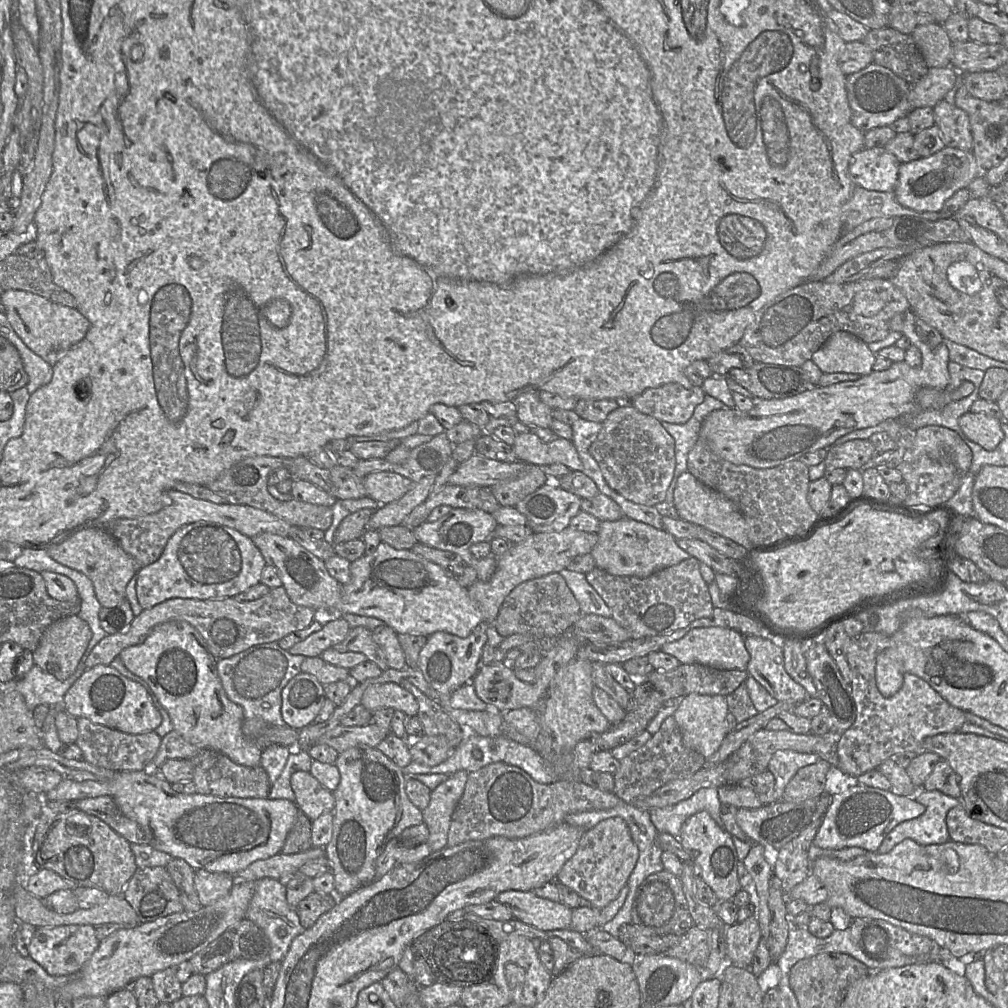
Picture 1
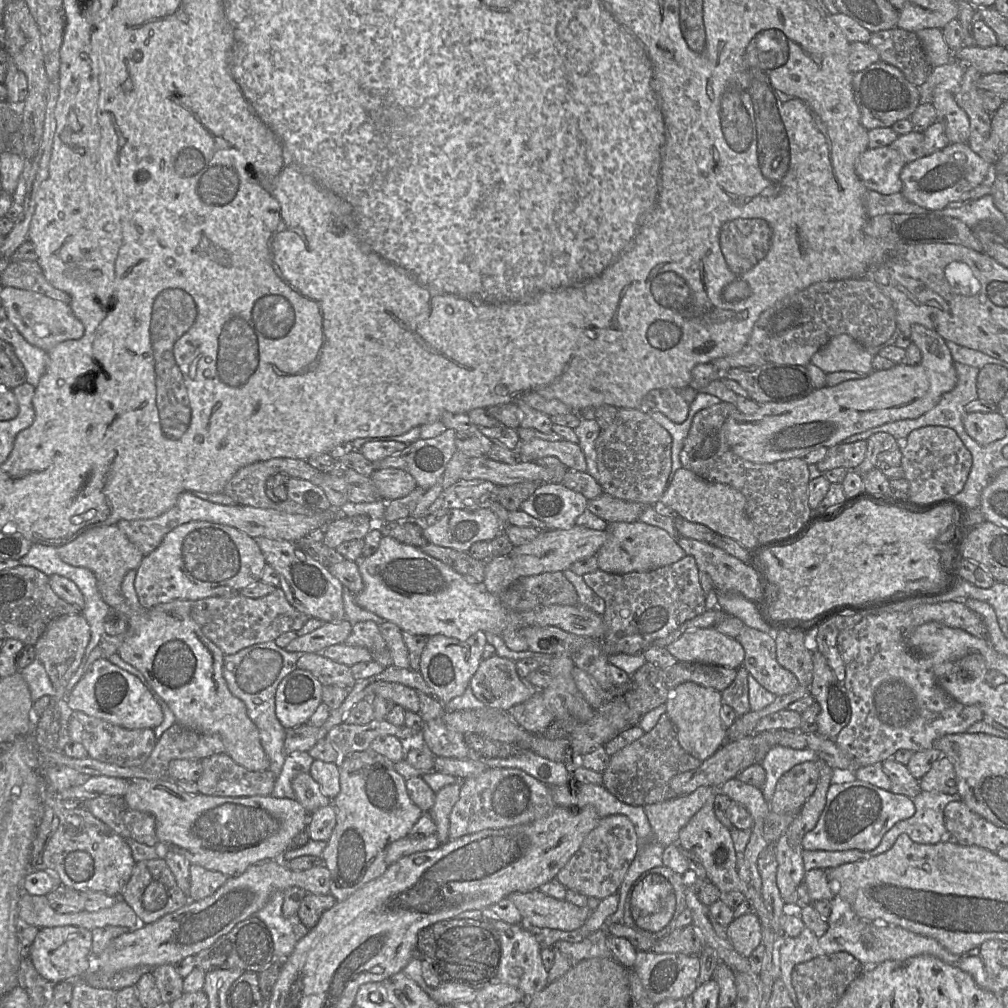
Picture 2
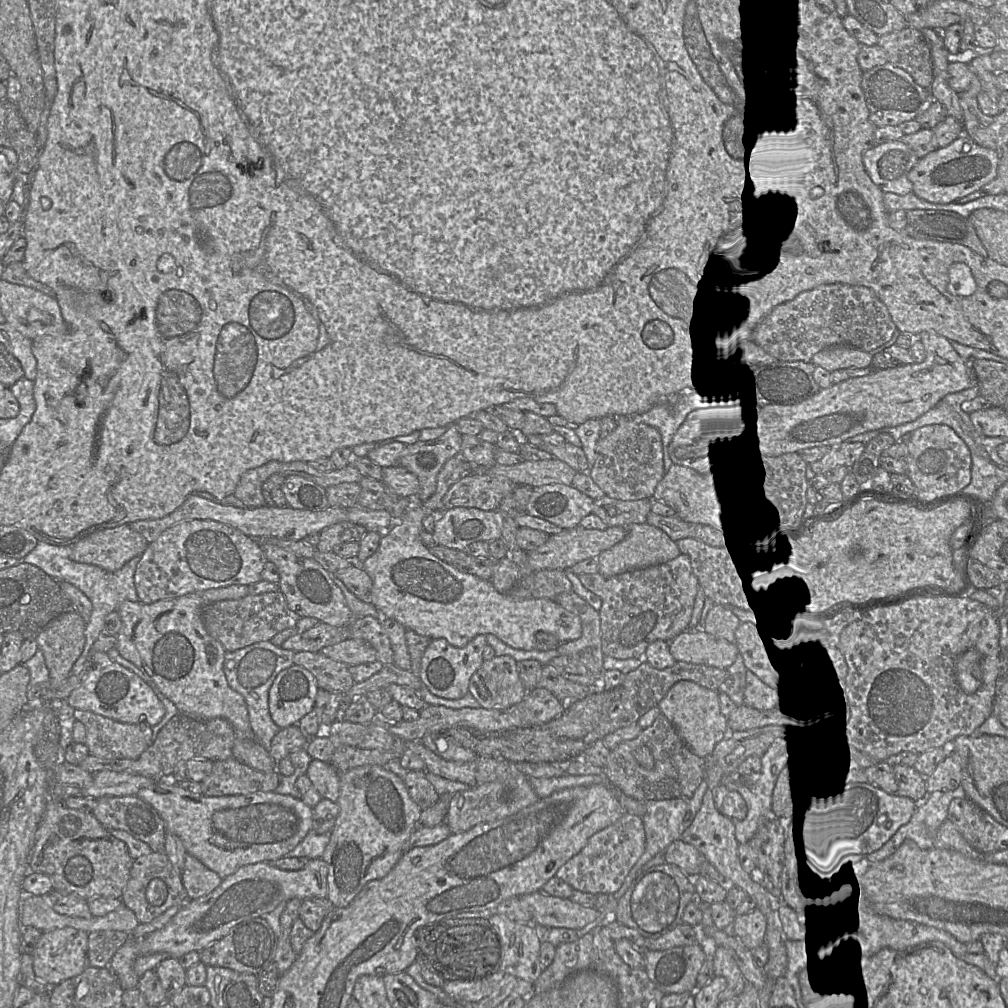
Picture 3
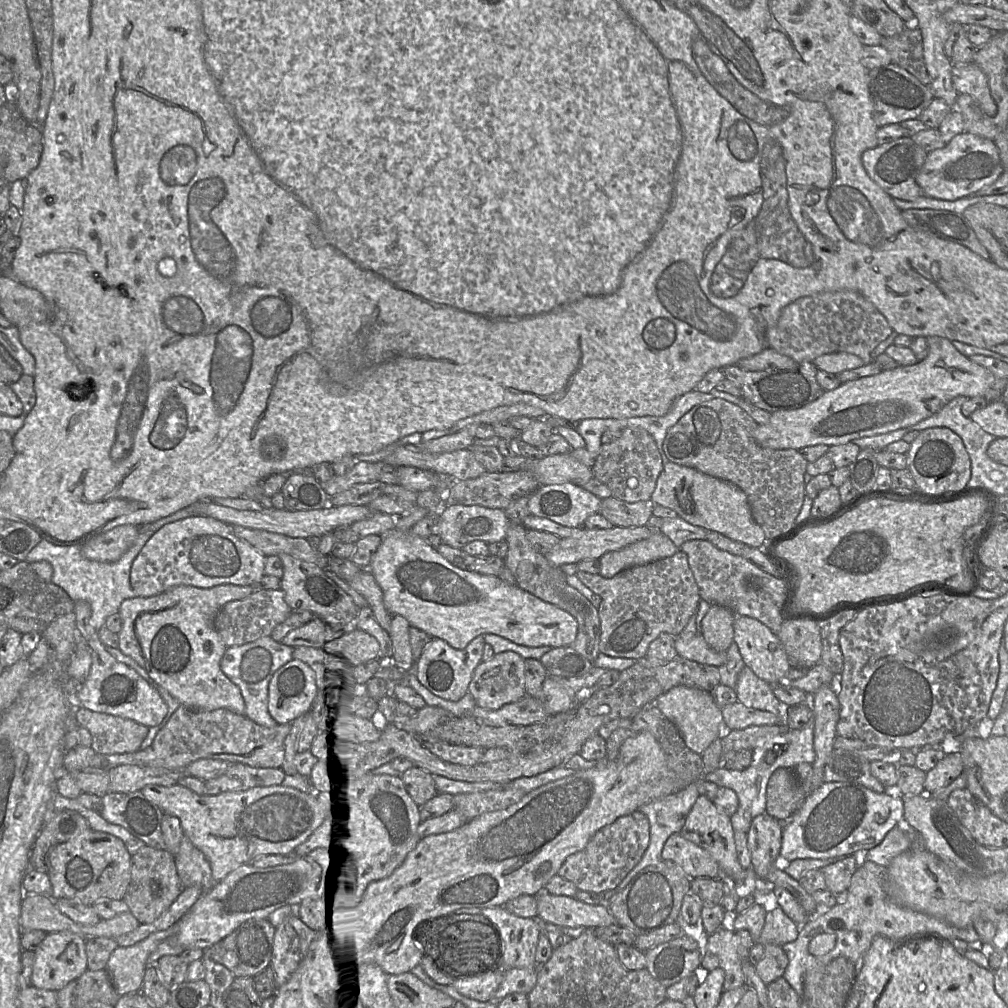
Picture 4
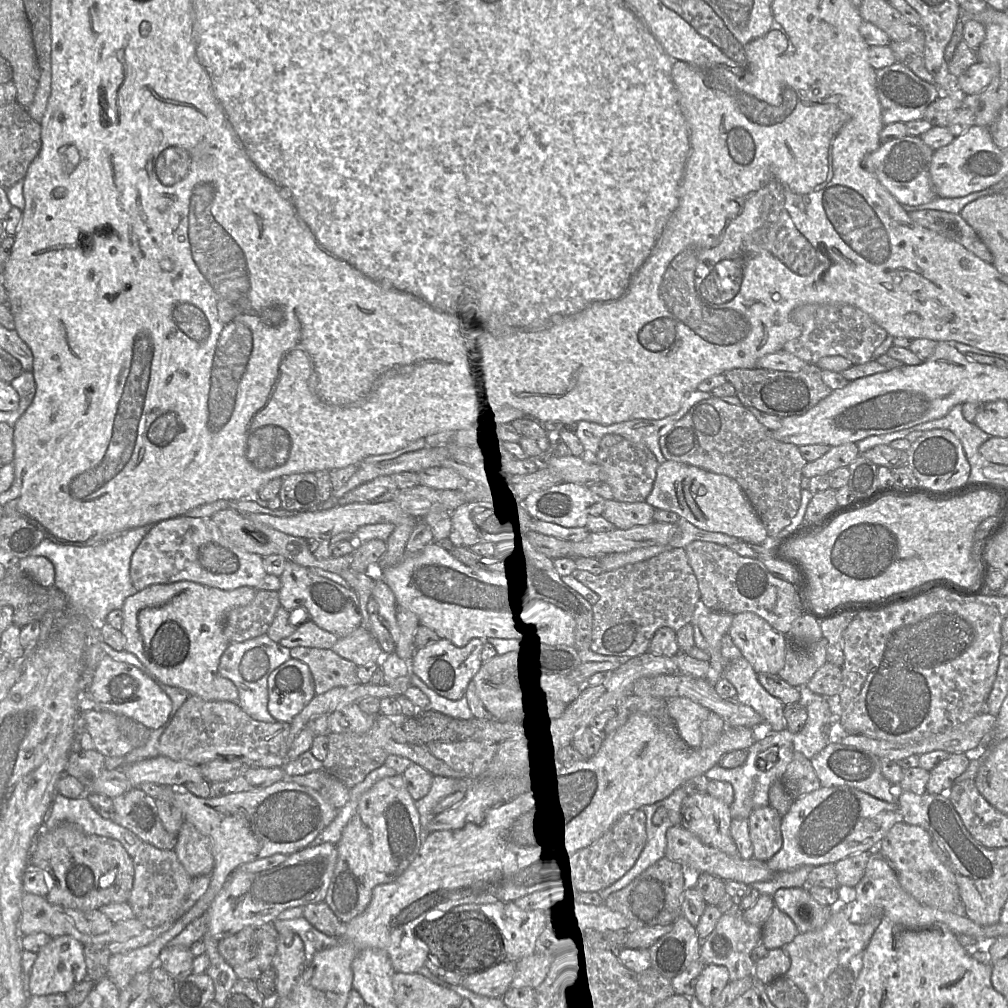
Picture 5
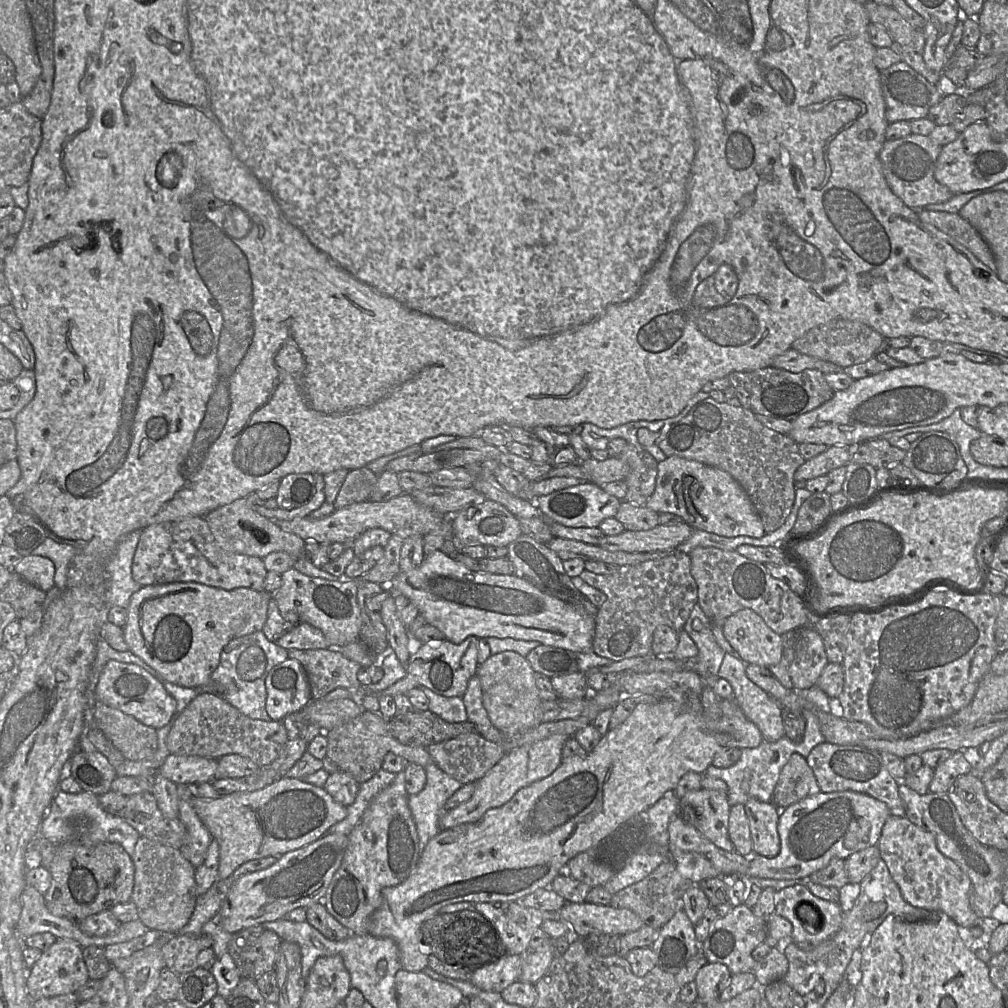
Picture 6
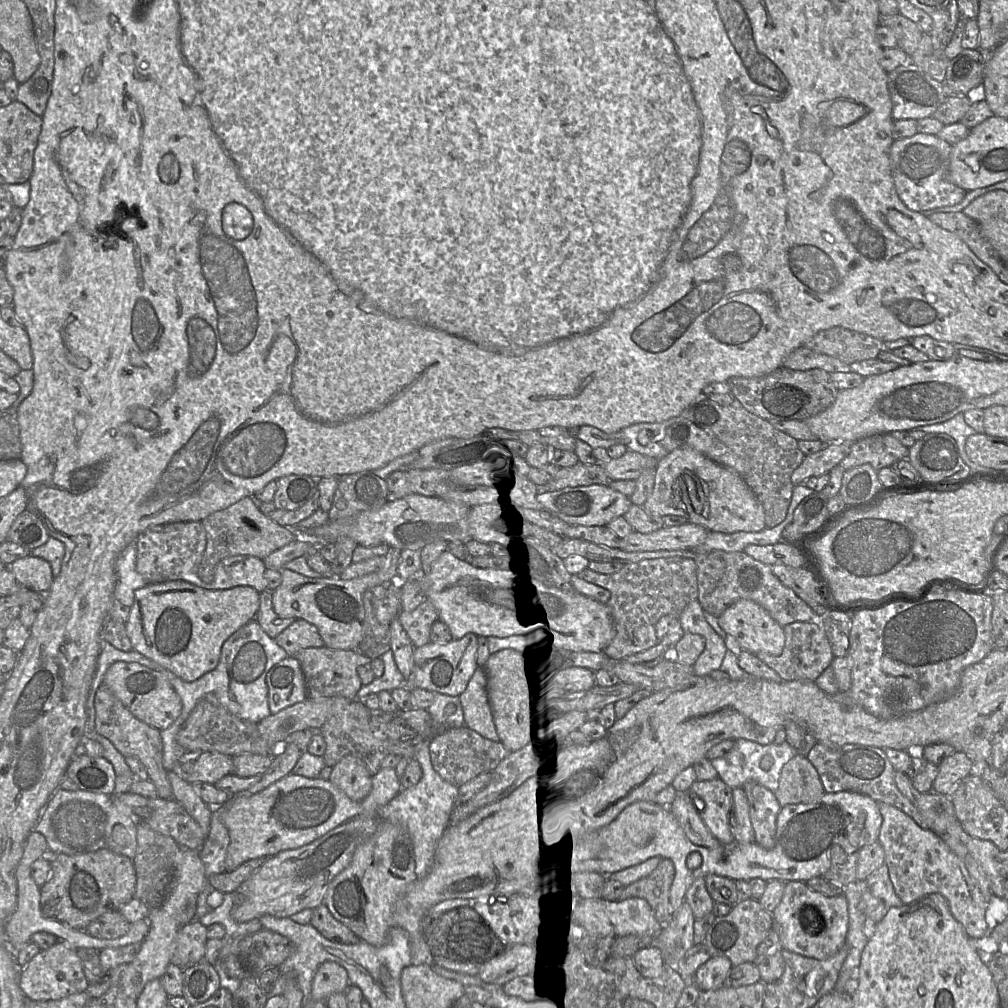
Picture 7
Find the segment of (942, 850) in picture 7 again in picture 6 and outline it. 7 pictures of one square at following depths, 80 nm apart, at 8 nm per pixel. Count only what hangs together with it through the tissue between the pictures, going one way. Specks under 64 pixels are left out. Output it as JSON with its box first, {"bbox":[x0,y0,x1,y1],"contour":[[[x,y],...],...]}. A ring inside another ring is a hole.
{"bbox":[877,812,983,928],"contour":[[[892,812],[882,828],[877,846],[906,902],[918,908],[942,911],[962,928],[979,925],[983,918],[971,907],[968,875],[939,851],[931,832],[918,827],[900,812]]]}

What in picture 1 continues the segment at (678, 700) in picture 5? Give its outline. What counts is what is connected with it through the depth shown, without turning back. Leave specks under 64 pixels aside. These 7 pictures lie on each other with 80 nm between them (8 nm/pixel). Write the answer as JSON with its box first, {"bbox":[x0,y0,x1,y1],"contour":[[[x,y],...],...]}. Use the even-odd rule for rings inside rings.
{"bbox":[673,693,728,759],"contour":[[[692,693],[679,700],[673,717],[681,731],[684,745],[708,759],[718,750],[728,733],[725,721],[728,712],[725,696]]]}

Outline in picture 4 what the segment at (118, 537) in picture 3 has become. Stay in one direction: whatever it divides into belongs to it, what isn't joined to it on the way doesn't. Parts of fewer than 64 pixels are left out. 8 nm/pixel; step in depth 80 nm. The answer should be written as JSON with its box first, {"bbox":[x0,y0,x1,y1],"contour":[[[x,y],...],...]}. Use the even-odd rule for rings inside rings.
{"bbox":[82,524,138,562],"contour":[[[125,524],[101,533],[82,545],[84,557],[100,562],[115,562],[133,545],[138,527]]]}

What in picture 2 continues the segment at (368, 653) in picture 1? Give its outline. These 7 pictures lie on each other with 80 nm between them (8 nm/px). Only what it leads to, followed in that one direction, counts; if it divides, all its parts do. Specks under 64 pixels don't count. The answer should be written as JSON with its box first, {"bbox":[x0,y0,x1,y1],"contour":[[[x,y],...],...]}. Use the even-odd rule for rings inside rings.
{"bbox":[344,621,393,668],"contour":[[[361,621],[353,624],[351,633],[344,643],[368,649],[373,660],[384,668],[393,664],[388,645],[381,635],[379,625],[374,621]]]}

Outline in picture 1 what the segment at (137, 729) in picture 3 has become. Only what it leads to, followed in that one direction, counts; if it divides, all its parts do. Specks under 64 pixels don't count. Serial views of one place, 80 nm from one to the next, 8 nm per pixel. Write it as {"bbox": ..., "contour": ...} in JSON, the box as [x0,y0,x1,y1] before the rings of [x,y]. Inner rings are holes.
{"bbox":[76,717,162,772],"contour":[[[84,717],[77,718],[77,721],[79,735],[76,744],[80,747],[83,759],[87,762],[116,772],[149,770],[151,768],[152,760],[162,739],[155,731],[129,734],[93,723]]]}

